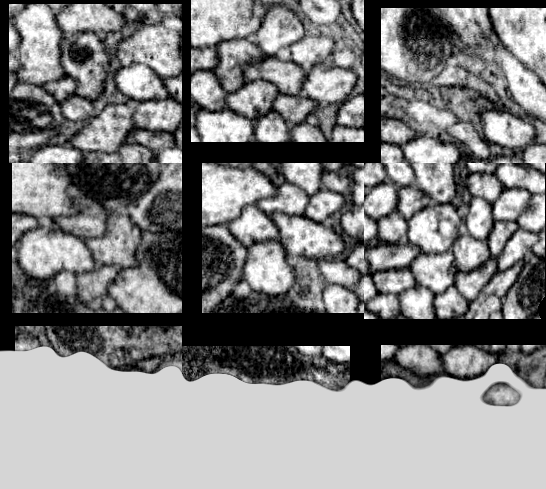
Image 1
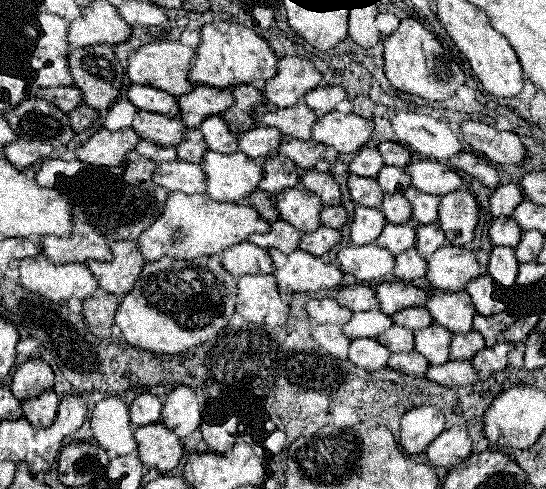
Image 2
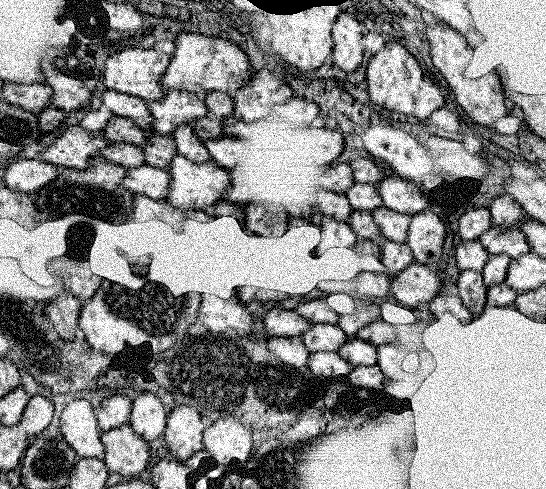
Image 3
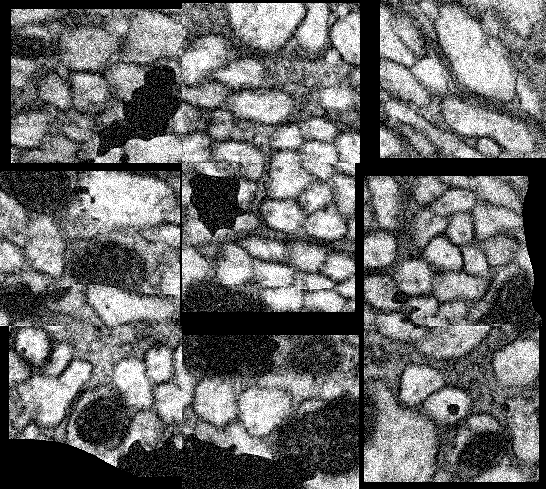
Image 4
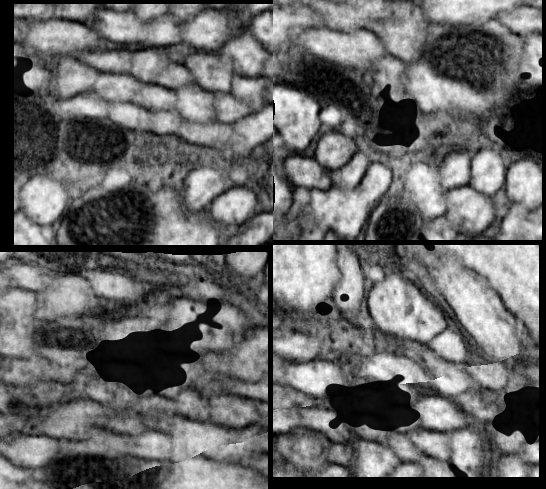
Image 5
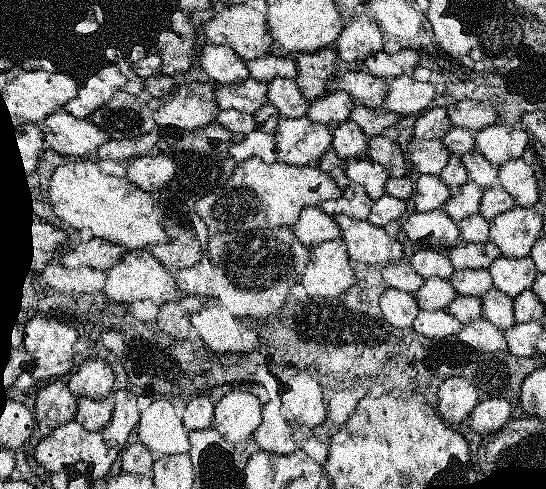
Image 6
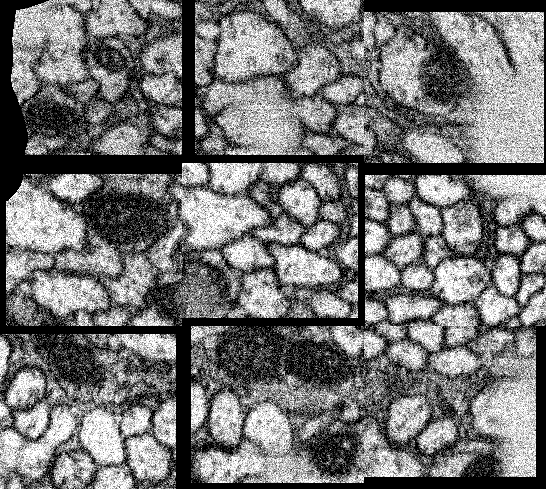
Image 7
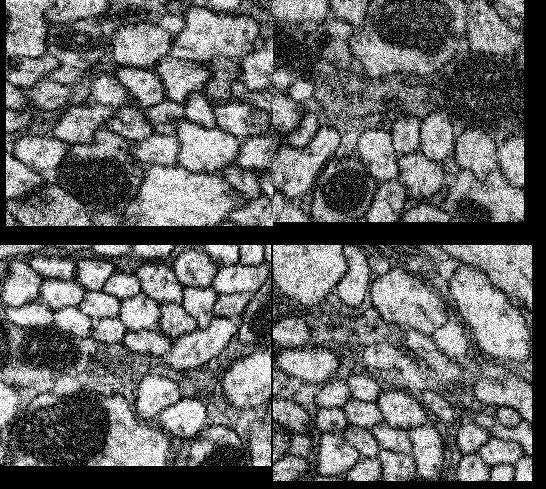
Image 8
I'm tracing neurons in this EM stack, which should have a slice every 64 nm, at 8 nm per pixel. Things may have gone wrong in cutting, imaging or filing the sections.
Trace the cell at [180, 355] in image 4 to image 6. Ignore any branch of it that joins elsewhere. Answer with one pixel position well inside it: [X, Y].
[238, 415]

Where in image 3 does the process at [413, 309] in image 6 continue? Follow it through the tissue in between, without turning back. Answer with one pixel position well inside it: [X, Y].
[291, 350]

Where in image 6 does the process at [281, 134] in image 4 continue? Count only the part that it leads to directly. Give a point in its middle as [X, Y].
[434, 124]

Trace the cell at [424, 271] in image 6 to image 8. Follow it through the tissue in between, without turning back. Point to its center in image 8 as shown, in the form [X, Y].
[66, 270]

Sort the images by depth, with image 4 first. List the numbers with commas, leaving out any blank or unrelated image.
4, 8, 5, 3, 2, 7, 1, 6

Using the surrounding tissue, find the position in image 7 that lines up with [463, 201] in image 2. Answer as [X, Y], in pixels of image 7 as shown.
[463, 212]

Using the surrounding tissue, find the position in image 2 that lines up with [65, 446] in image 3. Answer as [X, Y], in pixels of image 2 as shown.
[102, 443]

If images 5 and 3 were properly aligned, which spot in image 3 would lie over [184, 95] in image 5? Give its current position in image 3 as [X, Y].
[380, 348]

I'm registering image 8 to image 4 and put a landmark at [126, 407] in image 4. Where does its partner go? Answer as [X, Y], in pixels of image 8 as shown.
[374, 176]

